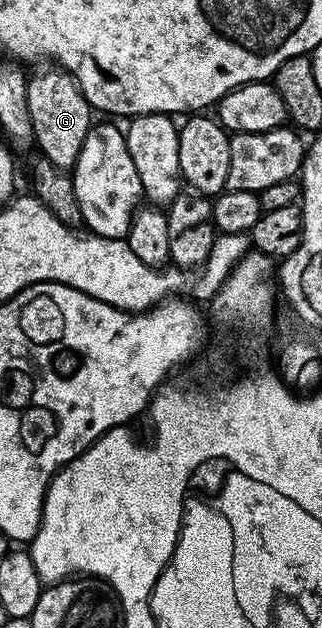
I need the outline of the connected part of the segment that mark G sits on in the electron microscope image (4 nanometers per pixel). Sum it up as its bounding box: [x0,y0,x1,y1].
[26,65,92,169]

